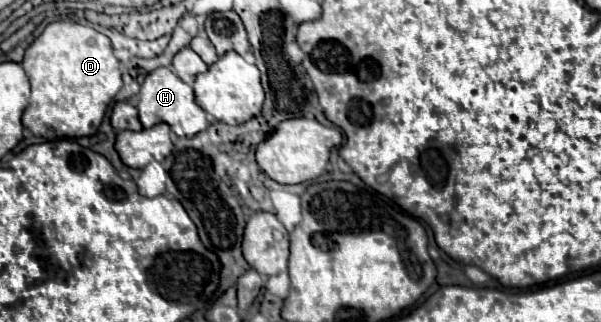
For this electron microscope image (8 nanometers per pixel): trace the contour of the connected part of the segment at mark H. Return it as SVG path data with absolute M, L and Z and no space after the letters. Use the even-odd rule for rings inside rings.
M159 67L145 77L139 91L137 109L139 109L139 121L143 123L143 127L153 127L155 123L161 121L161 123L167 123L171 131L177 133L179 137L193 137L209 127L205 111L195 105L193 87L183 83L169 67Z

